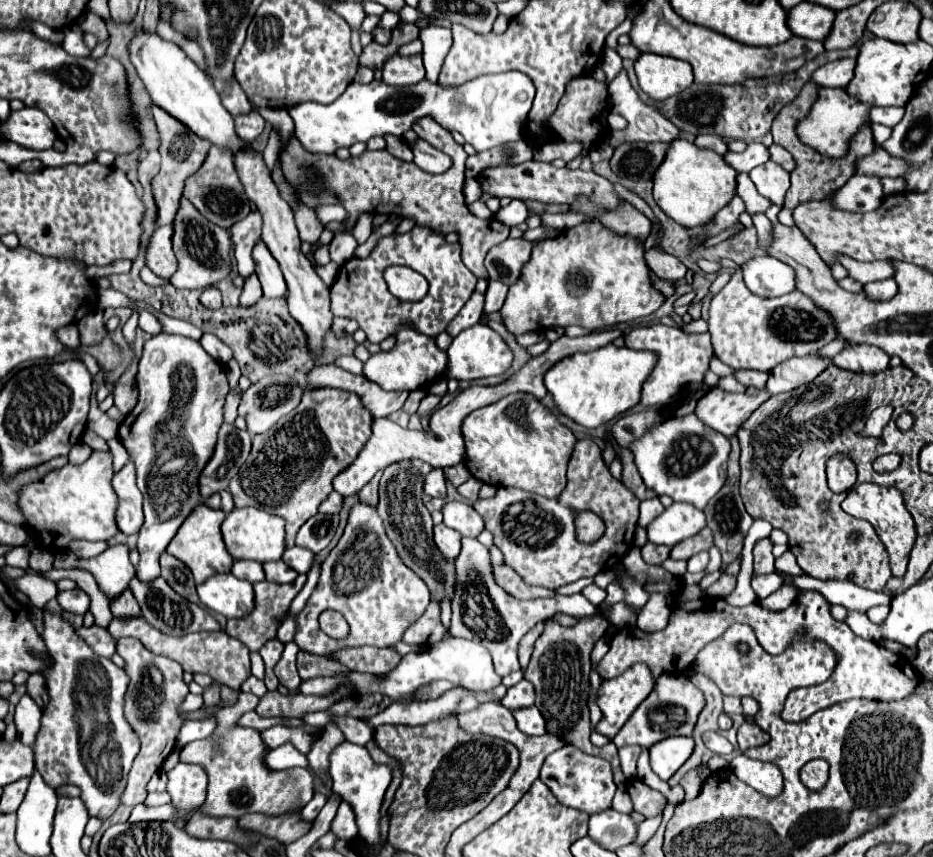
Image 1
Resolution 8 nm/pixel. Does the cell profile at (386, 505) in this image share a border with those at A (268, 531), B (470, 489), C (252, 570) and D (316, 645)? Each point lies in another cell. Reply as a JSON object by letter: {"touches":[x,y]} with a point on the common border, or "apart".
{"A":"apart","B":"apart","C":"apart","D":{"touches":[399,555]}}

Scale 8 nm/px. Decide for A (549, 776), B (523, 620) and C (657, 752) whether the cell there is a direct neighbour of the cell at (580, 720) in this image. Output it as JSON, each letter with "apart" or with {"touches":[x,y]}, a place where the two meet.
{"A":{"touches":[596,756]},"B":{"touches":[588,616]},"C":"apart"}

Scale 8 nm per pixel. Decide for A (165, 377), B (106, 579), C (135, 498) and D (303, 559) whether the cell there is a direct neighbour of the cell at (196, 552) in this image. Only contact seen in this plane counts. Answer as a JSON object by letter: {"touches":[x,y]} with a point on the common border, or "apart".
{"A":{"touches":[181,525]},"B":"apart","C":"apart","D":"apart"}

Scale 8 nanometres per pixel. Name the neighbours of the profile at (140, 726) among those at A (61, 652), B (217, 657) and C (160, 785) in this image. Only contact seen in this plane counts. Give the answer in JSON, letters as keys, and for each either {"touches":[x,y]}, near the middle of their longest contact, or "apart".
{"A":{"touches":[133,730]},"B":{"touches":[152,652]},"C":{"touches":[149,781]}}

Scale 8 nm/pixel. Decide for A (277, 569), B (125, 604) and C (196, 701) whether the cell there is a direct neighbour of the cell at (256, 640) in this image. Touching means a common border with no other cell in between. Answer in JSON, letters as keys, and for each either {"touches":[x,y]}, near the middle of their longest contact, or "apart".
{"A":{"touches":[282,583]},"B":"apart","C":"apart"}

